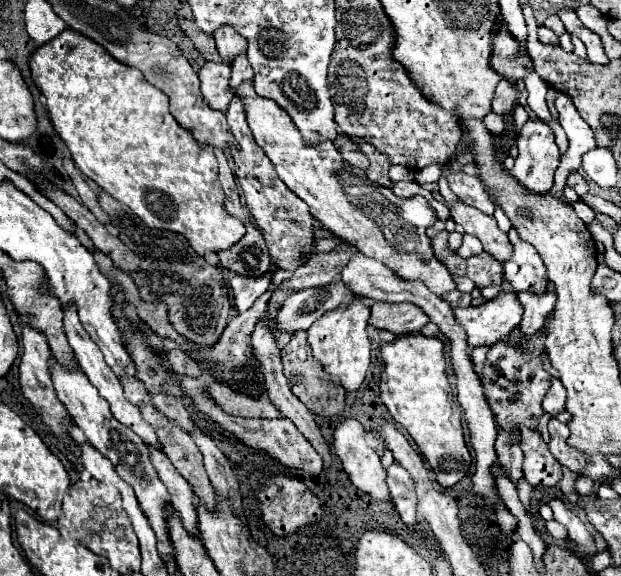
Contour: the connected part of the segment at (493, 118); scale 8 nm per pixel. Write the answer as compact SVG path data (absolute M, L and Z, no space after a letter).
M494 112L486 114L484 124L486 124L486 128L488 128L492 134L496 134L496 136L500 136L500 134L504 132L504 118L502 118L502 116L496 116Z

